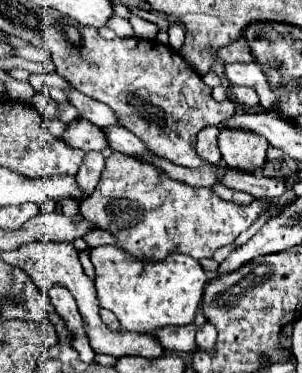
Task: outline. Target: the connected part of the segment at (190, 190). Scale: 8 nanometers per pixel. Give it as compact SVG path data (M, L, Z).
M113 151L113 155L105 159L105 169L101 173L101 179L95 191L81 203L81 215L87 221L97 223L97 227L113 231L119 247L125 247L125 251L129 251L135 257L155 259L155 261L165 259L169 253L183 253L193 259L211 257L219 247L229 245L239 233L249 229L263 213L277 217L277 213L281 211L283 211L283 205L261 201L261 199L255 199L249 205L223 201L217 195L213 195L211 189L191 187L187 183L169 179L165 171L157 171L157 167L153 167L153 163L149 163L147 159L133 159L131 155L121 155L117 151Z

